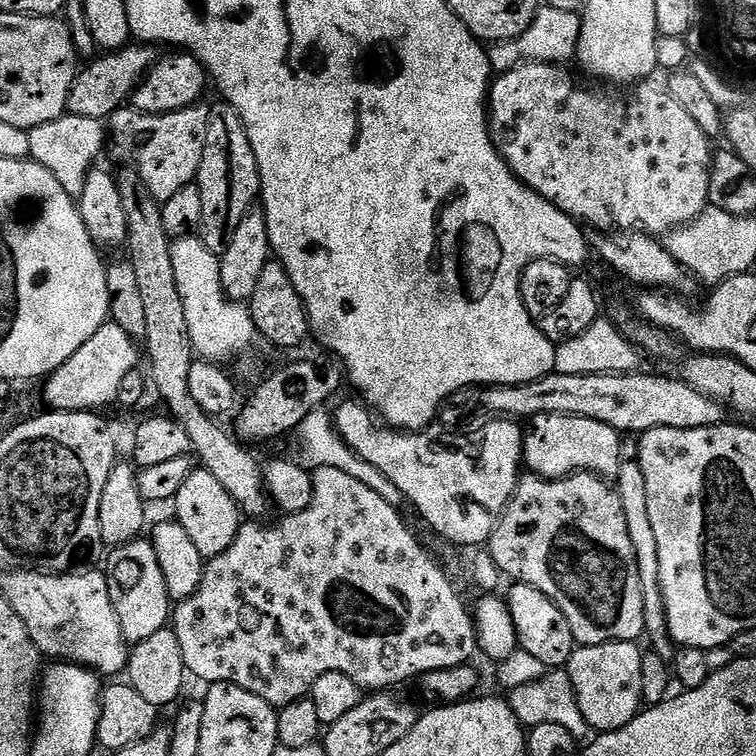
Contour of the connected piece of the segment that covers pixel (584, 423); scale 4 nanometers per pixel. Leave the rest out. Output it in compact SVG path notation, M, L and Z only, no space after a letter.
M542 414L532 417L524 434L524 464L531 475L541 480L560 480L575 472L590 472L601 478L615 478L622 458L622 434L606 422L594 422L594 418L574 418L566 414Z

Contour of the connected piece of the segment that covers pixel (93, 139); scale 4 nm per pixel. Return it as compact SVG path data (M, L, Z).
M65 114L59 116L54 122L29 128L28 137L31 159L46 170L50 170L50 174L54 174L58 186L62 186L66 194L79 198L82 194L82 186L86 186L88 173L92 168L97 167L99 160L96 159L104 148L104 140L106 144L105 121Z

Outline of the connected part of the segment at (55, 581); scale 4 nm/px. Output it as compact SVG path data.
M76 571L40 574L36 584L10 585L6 589L10 606L22 618L36 649L49 656L49 661L83 666L104 678L119 677L127 669L130 644L112 605L112 585L103 571Z

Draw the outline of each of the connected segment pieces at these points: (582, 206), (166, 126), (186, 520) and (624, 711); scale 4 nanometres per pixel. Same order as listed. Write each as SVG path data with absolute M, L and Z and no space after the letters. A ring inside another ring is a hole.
M519 64L514 70L499 73L490 85L490 131L492 141L500 151L500 157L510 166L510 170L527 188L532 188L546 198L558 210L568 216L574 217L581 225L589 229L612 230L617 224L620 230L643 230L648 234L667 234L675 228L695 220L707 207L710 178L712 177L712 157L714 148L708 145L709 133L701 128L699 122L690 118L678 102L663 87L655 88L652 82L641 82L635 86L617 90L615 87L596 86L600 88L587 88L567 67L558 64Z
M201 102L192 108L151 116L125 106L110 117L111 143L113 140L117 150L133 160L129 161L155 200L169 200L173 194L178 194L178 190L182 190L182 186L195 181L202 162L202 150L206 150L206 134L210 123L208 109L209 105Z
M201 467L193 470L190 478L182 482L182 490L178 490L174 507L176 507L175 523L180 524L182 530L186 530L190 542L198 546L204 557L211 558L230 550L230 542L234 542L242 523L242 513L234 498L230 498L230 494L223 489L218 478L214 478L214 474Z
M619 640L598 646L580 646L573 651L566 671L578 698L578 710L593 733L617 732L642 710L642 662L644 652L639 643Z

